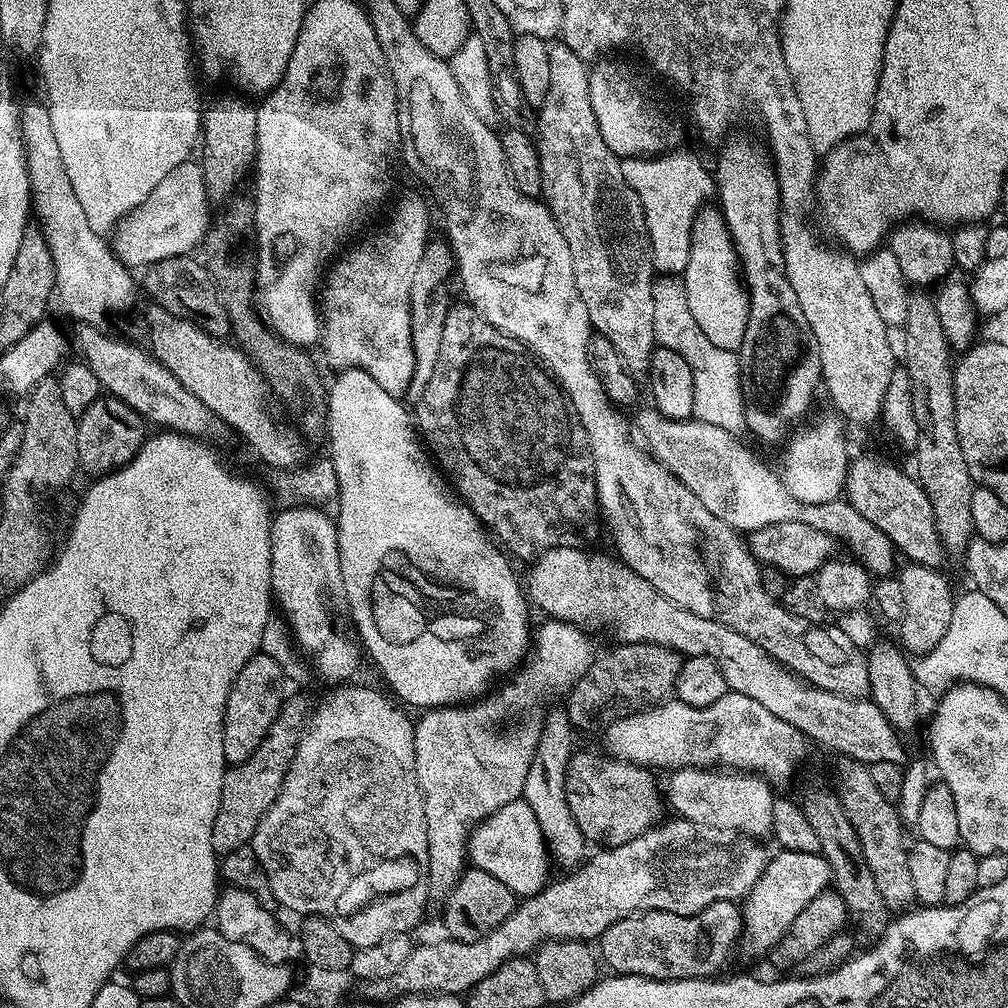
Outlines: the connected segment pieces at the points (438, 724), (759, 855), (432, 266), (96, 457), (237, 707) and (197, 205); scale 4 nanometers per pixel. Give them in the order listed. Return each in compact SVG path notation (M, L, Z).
M542 624L540 626L544 629L544 632L539 628L535 629L535 632L540 636L540 648L537 648L534 644L530 648L530 652L536 654L536 660L525 659L522 666L515 669L514 675L516 677L513 678L512 684L504 684L493 696L485 695L475 702L461 702L447 708L429 708L421 715L424 716L421 720L417 719L415 721L414 770L416 771L416 781L420 787L420 794L424 797L424 817L426 818L426 826L428 827L428 867L426 871L428 873L428 887L433 897L447 897L448 893L452 891L453 886L459 882L461 874L464 873L466 857L468 855L468 833L502 806L506 806L510 802L523 797L526 774L533 769L532 759L536 756L536 747L544 729L544 719L548 717L550 705L553 703L553 701L551 702L552 696L561 695L560 697L563 697L571 689L572 685L576 683L578 677L588 669L593 659L593 641L591 639L580 640L580 636L576 636L576 630L572 632L572 629L577 625L569 624L567 628L546 628Z
M679 818L665 819L663 822L648 828L638 838L626 842L617 848L596 850L589 855L575 870L564 874L561 880L553 879L545 884L541 892L533 896L525 896L516 905L516 909L498 926L490 930L482 938L474 942L462 942L451 938L443 938L437 944L417 943L412 949L410 958L393 974L381 980L370 980L363 985L365 1001L391 1001L408 992L451 992L467 994L471 992L486 974L490 974L506 960L527 957L535 953L540 945L548 940L583 940L595 941L614 922L627 916L641 912L669 912L693 916L719 900L735 900L747 896L748 891L758 882L770 859L770 852L763 848L763 843L732 844L727 848L724 844L699 844L692 840L693 829L686 820Z
M443 239L429 243L422 254L422 262L418 262L418 270L414 270L414 282L410 286L410 326L412 327L412 345L414 346L414 374L406 393L409 401L415 402L426 390L430 382L430 374L434 374L434 366L438 362L438 350L442 350L442 326L446 326L446 314L450 300L440 296L448 279L453 279L456 258L452 255L452 245Z
M102 394L76 422L76 437L78 438L78 465L89 472L89 477L99 478L128 464L140 452L146 439L146 421L126 402L117 396Z
M262 651L252 656L250 662L246 662L246 666L242 666L242 670L236 675L226 702L222 734L224 758L229 765L246 762L246 758L250 758L250 754L254 754L254 750L258 750L258 746L266 738L286 699L284 679L286 673L283 666Z
M189 158L170 170L170 174L154 186L146 202L124 217L111 237L110 247L129 270L144 270L163 259L195 253L203 245L210 227L208 203L210 197L202 170L195 159Z

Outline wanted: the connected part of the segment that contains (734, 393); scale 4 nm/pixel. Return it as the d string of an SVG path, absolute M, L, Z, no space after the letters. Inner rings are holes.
M676 336L676 340L680 340L680 344L688 344L688 348L680 348L680 354L688 352L686 362L690 362L690 370L694 374L693 417L702 422L710 422L710 426L722 426L722 430L743 433L746 425L739 355L714 346L714 342L705 336Z

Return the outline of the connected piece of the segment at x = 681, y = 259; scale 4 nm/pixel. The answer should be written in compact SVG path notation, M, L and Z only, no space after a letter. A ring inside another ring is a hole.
M668 150L654 156L633 156L621 159L622 174L626 182L638 194L640 205L646 218L648 237L652 243L652 262L655 271L660 274L683 273L686 262L690 258L692 245L692 227L701 208L705 207L704 200L714 192L714 176L711 171L704 169L704 164L692 152L676 152Z

